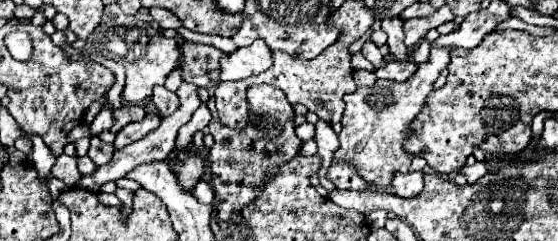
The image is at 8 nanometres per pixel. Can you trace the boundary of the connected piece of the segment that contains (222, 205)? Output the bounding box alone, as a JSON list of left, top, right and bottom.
[207,85,301,221]

